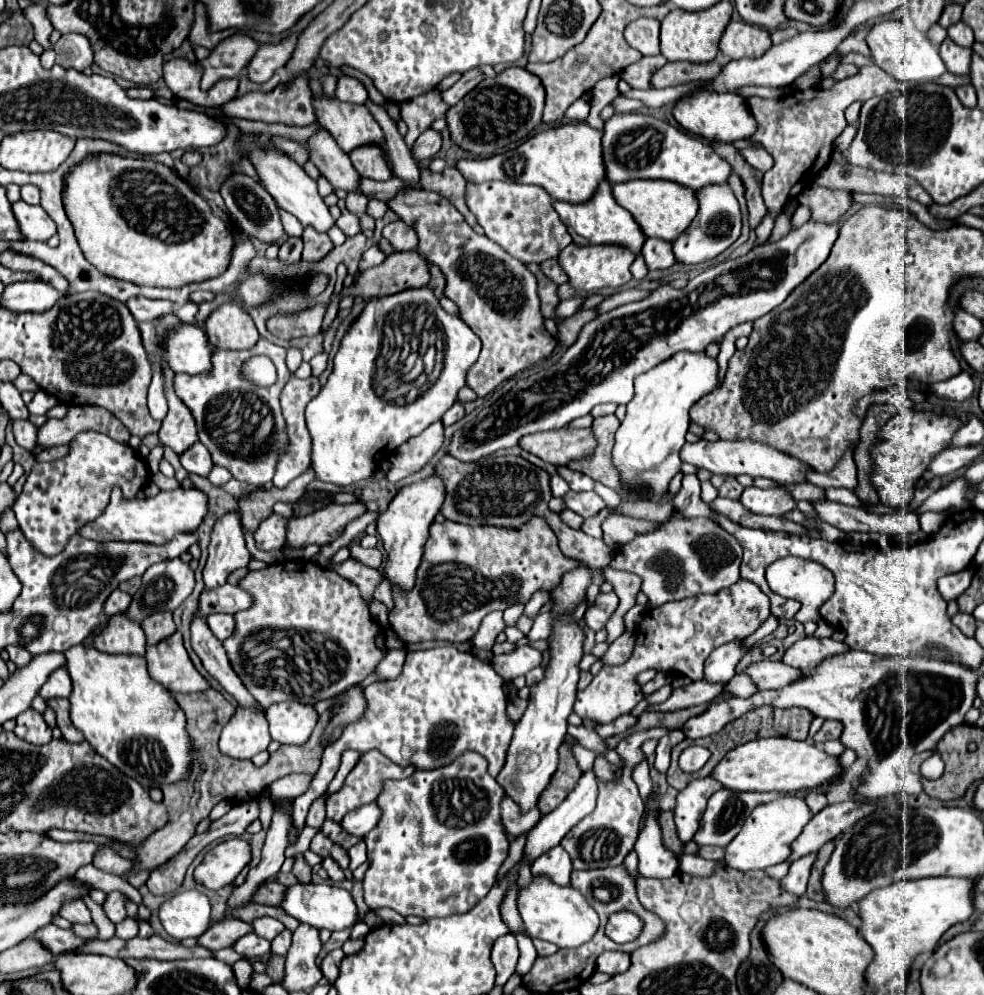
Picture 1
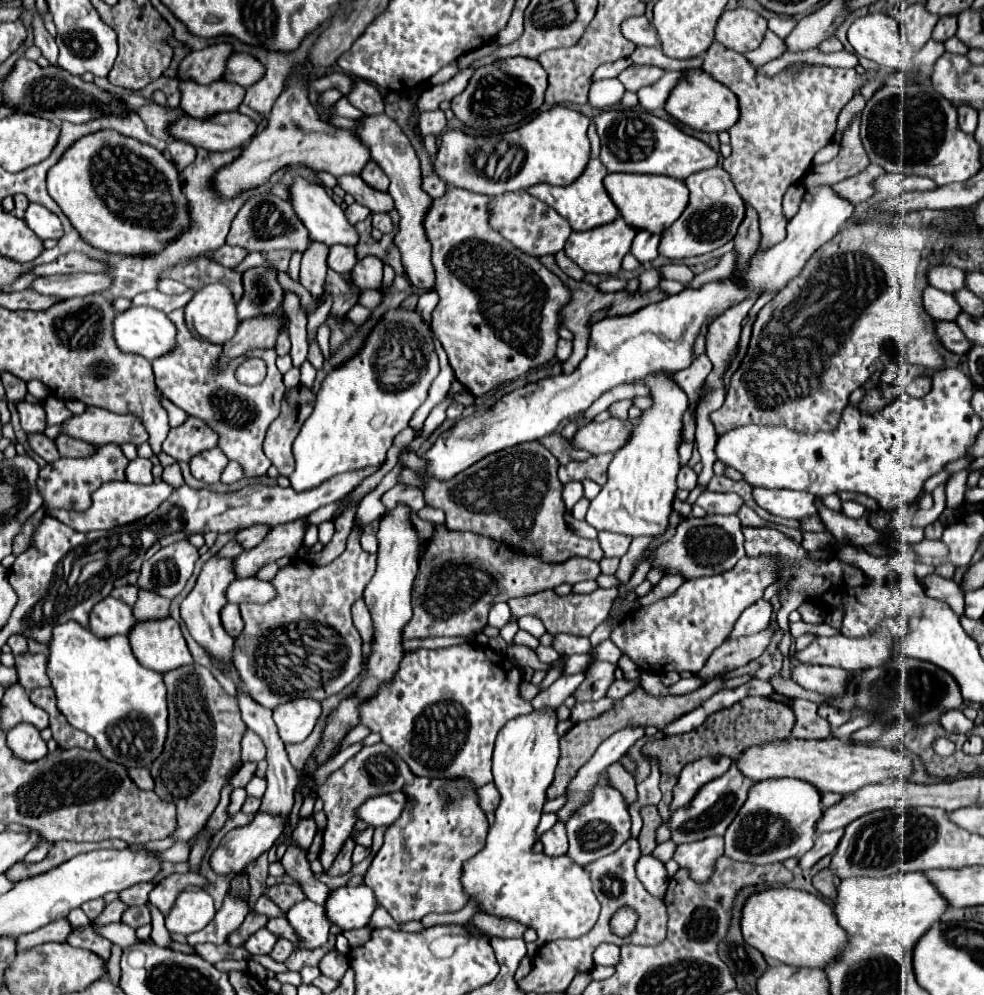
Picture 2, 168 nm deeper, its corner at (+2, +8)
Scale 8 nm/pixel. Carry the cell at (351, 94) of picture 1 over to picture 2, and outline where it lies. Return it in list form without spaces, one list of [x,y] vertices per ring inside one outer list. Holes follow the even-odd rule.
[[[355,80],[353,92],[349,94],[349,102],[359,108],[363,114],[383,114],[385,112],[385,100],[377,92],[377,88],[365,80]]]

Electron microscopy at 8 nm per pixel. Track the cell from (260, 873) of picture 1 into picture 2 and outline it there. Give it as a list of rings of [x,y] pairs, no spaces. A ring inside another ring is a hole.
[[[229,894],[223,902],[223,908],[213,918],[213,922],[209,922],[201,932],[195,932],[193,936],[187,936],[187,942],[191,946],[207,944],[207,942],[209,944],[225,944],[229,934],[233,934],[241,926],[241,922],[245,920],[247,914],[249,914],[247,900],[233,898]]]

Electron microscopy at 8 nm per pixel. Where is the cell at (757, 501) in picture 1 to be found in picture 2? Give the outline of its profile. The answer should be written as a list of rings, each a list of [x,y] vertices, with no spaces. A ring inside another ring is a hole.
[[[755,488],[753,498],[759,508],[767,510],[773,516],[789,518],[789,520],[803,520],[807,516],[817,514],[815,496],[809,492],[795,492],[795,490],[765,490]]]

